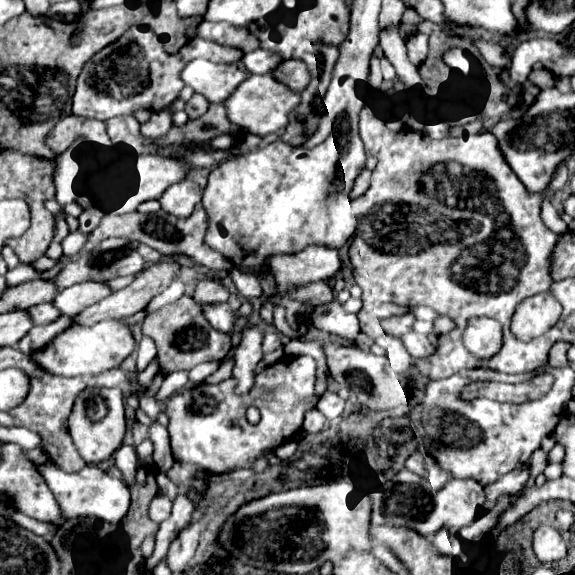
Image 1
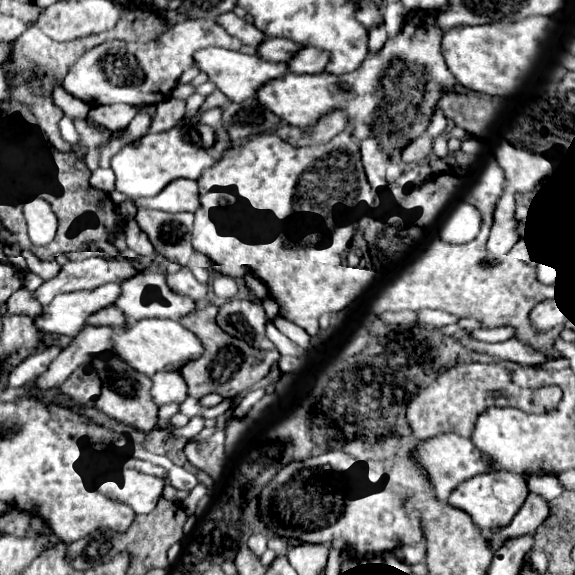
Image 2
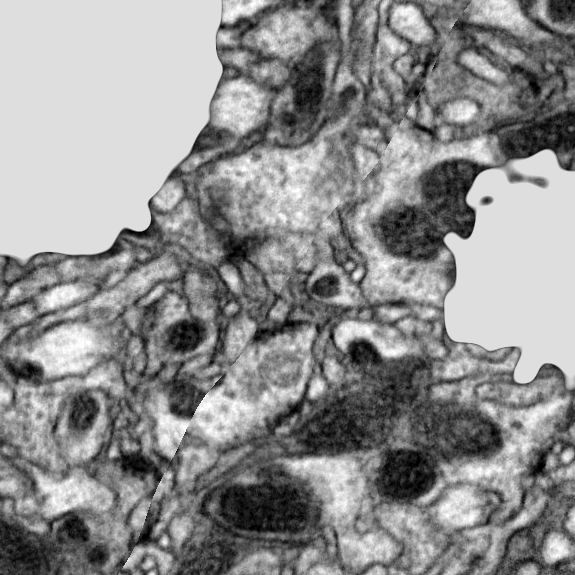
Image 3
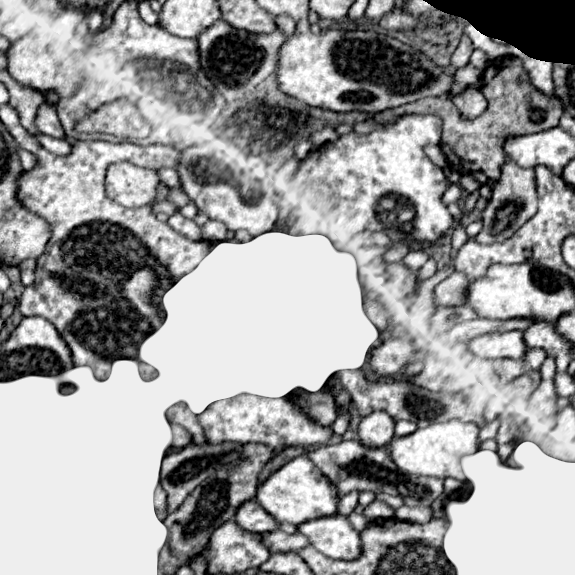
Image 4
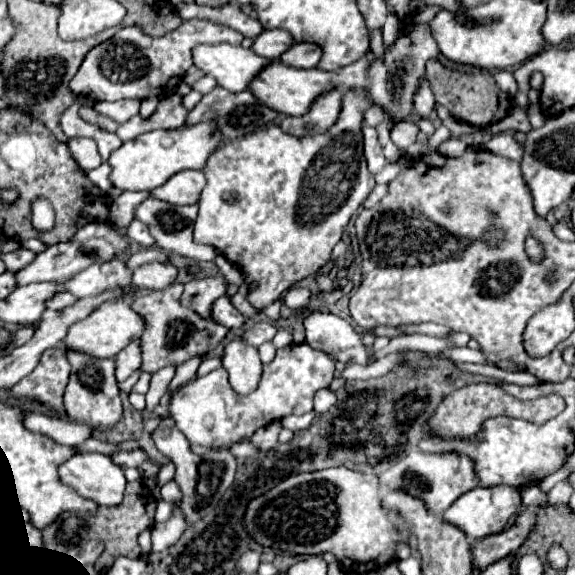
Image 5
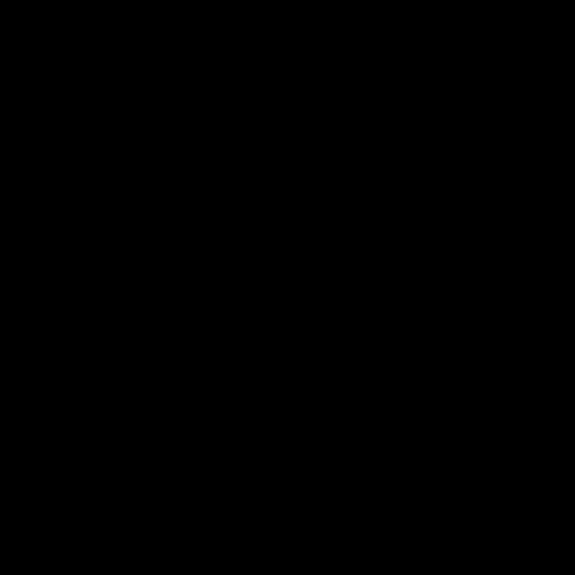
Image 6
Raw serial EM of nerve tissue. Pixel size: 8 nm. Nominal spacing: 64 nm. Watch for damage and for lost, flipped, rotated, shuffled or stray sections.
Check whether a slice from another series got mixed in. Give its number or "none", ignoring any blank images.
none

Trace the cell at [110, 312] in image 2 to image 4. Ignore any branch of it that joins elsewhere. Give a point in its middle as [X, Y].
[540, 334]

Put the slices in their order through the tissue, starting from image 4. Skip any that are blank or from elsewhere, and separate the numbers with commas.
4, 3, 1, 5, 2

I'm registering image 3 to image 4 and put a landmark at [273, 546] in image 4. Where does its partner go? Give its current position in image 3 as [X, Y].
[237, 51]

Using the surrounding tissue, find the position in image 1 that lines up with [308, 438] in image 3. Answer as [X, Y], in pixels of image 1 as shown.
[304, 469]

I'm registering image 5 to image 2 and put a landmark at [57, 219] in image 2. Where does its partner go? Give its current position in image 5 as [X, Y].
[59, 211]

